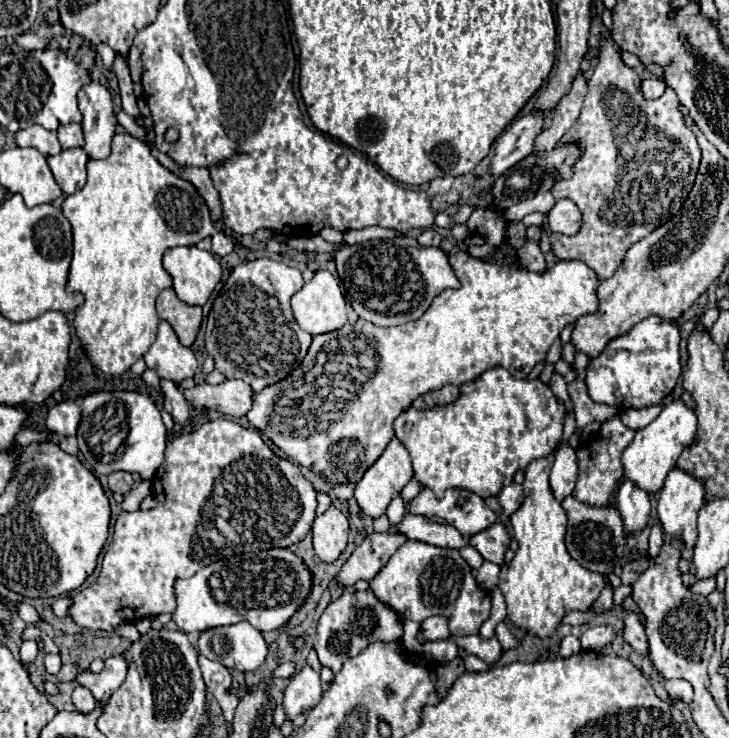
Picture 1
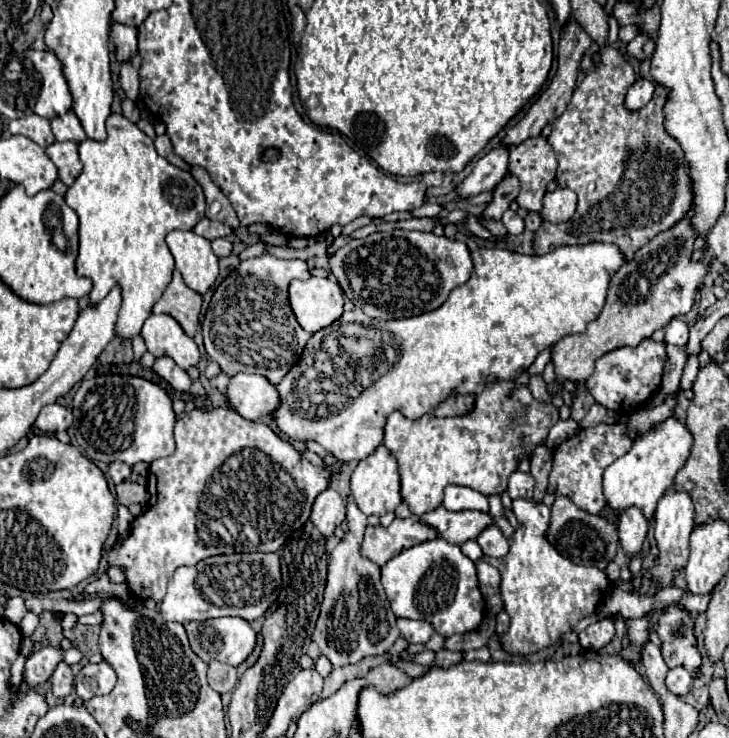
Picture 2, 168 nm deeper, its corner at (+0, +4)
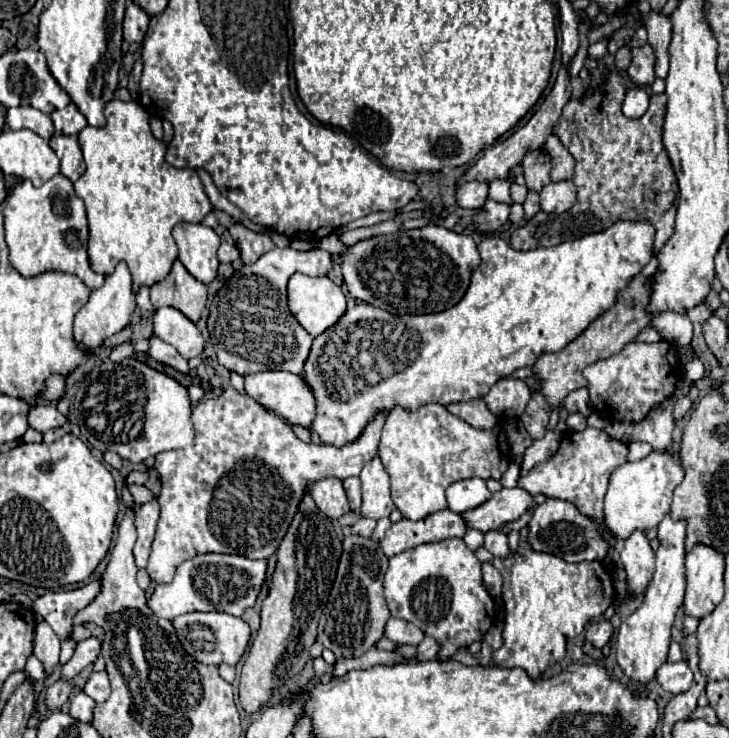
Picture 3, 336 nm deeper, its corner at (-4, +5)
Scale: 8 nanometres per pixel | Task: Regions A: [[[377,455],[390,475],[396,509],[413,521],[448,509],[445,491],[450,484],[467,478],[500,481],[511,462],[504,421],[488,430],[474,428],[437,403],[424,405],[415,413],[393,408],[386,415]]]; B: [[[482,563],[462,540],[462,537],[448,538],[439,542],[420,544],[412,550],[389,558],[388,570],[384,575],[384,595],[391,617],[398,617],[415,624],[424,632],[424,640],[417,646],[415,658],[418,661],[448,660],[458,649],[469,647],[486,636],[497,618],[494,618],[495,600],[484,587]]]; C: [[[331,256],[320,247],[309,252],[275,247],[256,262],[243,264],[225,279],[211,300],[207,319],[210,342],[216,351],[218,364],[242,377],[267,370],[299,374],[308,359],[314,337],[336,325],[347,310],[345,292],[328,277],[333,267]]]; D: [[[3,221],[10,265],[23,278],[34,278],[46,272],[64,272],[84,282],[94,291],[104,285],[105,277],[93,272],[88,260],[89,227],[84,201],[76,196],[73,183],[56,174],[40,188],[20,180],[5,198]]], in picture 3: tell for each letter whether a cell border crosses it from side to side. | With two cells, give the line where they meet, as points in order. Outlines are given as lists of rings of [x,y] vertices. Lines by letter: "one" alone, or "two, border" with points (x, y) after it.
A: one
B: two, border (425, 636), (429, 635), (439, 643), (440, 649), (437, 653), (437, 658)
C: two, border (327, 275), (312, 276), (296, 272), (288, 279), (286, 286), (289, 311), (313, 337)
D: one

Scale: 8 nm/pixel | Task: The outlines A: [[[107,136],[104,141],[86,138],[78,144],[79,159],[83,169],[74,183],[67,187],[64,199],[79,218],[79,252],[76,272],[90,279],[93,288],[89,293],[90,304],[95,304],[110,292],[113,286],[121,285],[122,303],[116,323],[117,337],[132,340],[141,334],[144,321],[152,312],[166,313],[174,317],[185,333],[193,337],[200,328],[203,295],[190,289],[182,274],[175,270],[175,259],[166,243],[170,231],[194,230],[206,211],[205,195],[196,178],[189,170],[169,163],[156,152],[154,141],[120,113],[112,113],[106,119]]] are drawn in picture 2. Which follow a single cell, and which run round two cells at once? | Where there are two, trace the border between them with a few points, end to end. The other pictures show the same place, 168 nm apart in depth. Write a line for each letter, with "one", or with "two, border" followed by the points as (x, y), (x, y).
A: two, border (175, 270), (167, 287), (151, 307), (153, 311)

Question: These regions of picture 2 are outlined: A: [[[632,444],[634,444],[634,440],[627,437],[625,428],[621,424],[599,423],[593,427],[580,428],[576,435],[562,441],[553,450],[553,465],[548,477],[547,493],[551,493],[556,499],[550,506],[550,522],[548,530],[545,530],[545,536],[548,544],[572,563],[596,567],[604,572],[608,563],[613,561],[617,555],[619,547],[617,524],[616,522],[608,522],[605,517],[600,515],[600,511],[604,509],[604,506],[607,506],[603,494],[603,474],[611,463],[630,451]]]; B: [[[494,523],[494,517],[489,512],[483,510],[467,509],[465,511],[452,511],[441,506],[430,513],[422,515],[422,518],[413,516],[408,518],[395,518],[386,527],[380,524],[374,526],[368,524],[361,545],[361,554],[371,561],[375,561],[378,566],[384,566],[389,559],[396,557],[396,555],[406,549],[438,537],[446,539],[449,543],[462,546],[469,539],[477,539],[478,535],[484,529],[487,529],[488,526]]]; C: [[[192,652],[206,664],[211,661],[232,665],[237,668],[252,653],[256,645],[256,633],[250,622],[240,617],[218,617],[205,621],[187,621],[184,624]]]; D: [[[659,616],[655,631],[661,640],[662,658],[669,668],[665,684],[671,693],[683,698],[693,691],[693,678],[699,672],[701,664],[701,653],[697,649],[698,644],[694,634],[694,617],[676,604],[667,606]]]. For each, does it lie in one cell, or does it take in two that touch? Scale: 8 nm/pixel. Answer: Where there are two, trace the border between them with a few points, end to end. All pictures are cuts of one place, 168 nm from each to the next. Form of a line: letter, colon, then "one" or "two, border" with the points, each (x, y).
A: two, border (556, 498), (560, 495), (567, 496), (585, 512), (599, 514)
B: two, border (421, 518), (423, 522), (433, 526), (439, 536)
C: one
D: two, border (669, 668), (680, 665), (693, 675)

